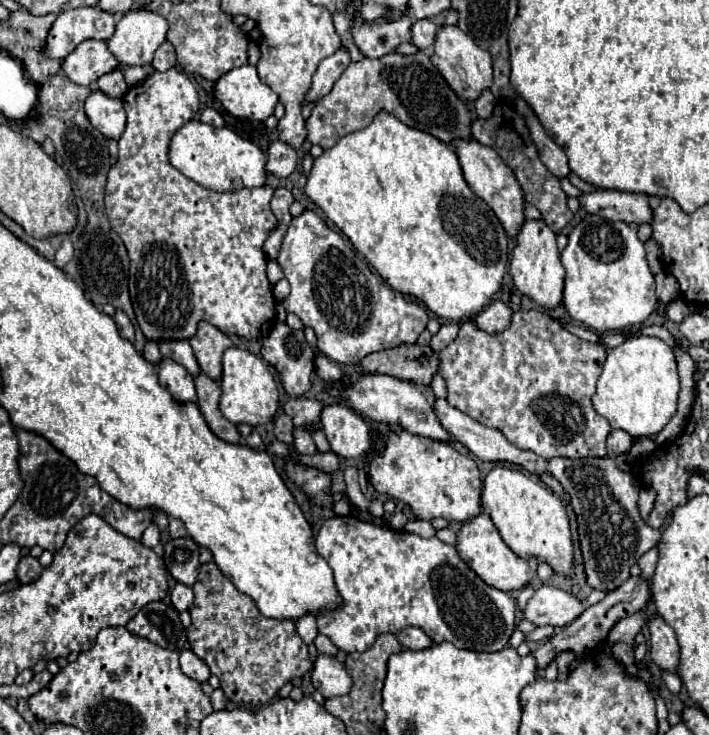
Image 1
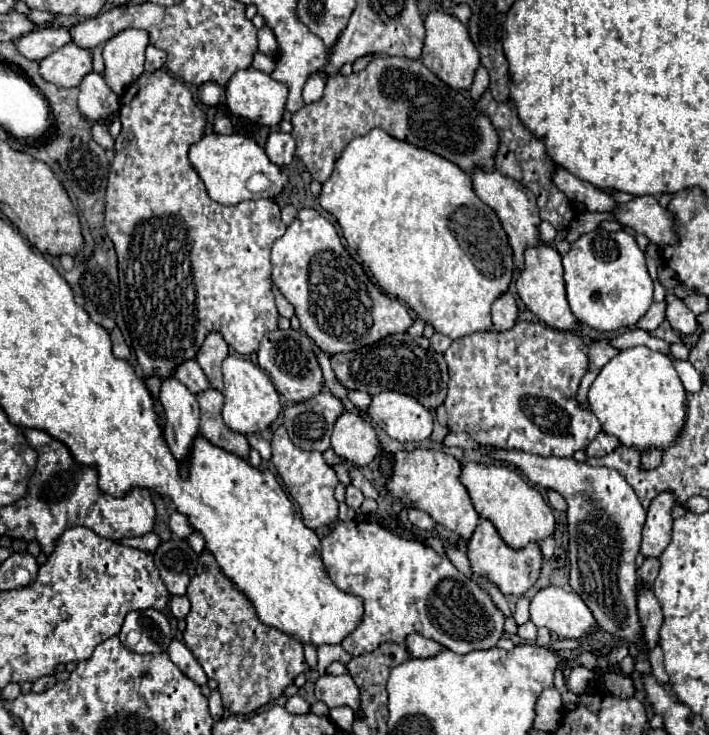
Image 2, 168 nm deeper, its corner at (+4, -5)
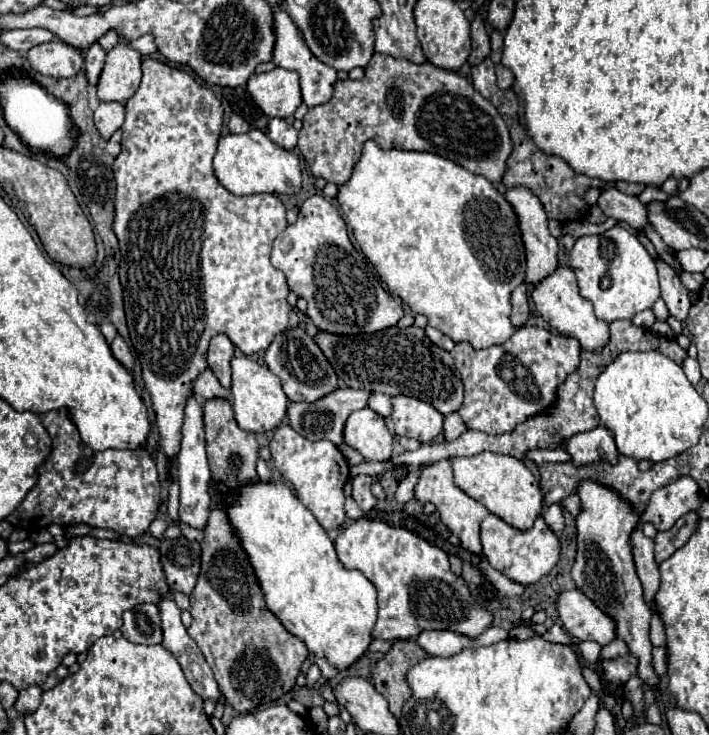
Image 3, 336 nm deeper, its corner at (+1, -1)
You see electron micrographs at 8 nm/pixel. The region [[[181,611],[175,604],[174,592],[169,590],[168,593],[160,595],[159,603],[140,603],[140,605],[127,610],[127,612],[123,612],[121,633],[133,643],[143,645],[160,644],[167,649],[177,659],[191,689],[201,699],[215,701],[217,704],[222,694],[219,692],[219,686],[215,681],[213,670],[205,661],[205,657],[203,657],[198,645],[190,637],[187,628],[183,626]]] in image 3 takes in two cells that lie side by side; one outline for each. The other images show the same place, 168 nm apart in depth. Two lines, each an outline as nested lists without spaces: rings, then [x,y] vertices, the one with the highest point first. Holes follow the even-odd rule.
[[[169,590],[168,593],[160,595],[159,603],[156,604],[163,633],[160,645],[177,659],[191,689],[193,689],[201,699],[215,701],[216,704],[219,703],[222,694],[219,692],[219,686],[217,686],[217,682],[215,681],[213,670],[211,670],[211,667],[209,667],[209,664],[205,661],[205,657],[203,657],[203,653],[201,653],[198,645],[196,645],[193,638],[190,637],[187,628],[183,626],[184,624],[181,621],[182,610],[175,604],[174,592]]]
[[[140,603],[123,612],[120,630],[133,643],[161,644],[163,633],[157,604]]]

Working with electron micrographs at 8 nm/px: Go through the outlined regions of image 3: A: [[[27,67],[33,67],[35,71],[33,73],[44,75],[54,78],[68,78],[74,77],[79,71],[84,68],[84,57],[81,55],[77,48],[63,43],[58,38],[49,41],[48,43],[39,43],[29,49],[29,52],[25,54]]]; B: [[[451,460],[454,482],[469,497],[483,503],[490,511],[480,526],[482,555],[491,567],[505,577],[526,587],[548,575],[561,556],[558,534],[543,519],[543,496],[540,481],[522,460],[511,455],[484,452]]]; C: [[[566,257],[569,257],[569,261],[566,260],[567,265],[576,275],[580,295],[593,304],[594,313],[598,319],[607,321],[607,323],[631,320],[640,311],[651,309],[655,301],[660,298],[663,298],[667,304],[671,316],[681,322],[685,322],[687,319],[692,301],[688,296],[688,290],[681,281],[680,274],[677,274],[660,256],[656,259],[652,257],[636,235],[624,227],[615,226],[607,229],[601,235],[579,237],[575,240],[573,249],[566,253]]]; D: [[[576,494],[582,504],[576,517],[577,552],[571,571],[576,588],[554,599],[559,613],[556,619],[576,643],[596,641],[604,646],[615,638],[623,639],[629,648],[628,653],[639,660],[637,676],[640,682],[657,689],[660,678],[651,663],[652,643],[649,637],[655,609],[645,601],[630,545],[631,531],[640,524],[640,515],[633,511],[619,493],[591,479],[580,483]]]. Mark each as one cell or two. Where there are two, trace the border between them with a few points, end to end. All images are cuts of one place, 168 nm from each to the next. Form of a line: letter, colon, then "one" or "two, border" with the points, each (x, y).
A: one
B: two, border (490, 511), (512, 526), (523, 530), (529, 528), (541, 516)
C: two, border (655, 259), (654, 264), (659, 282), (660, 297)
D: two, border (576, 588), (584, 592), (614, 621), (616, 637)

